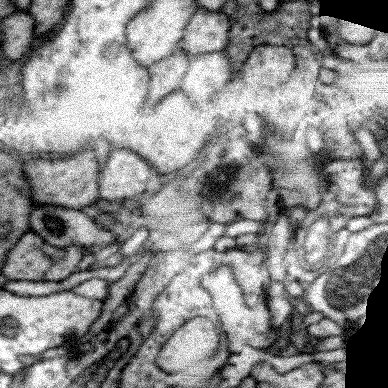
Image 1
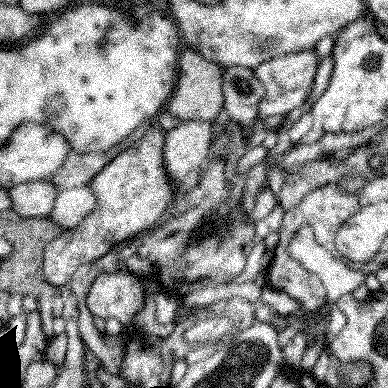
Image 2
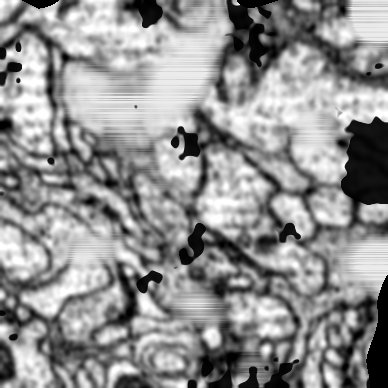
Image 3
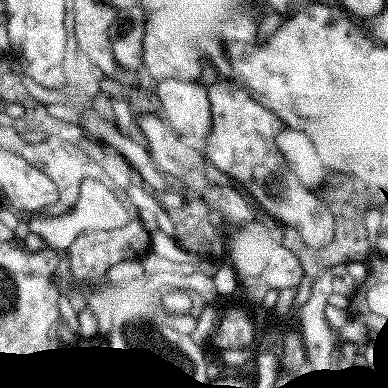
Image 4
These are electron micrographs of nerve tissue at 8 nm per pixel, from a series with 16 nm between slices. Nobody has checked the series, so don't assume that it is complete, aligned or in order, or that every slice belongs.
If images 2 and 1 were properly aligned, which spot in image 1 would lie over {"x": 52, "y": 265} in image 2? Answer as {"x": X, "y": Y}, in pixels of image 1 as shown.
{"x": 276, "y": 54}

